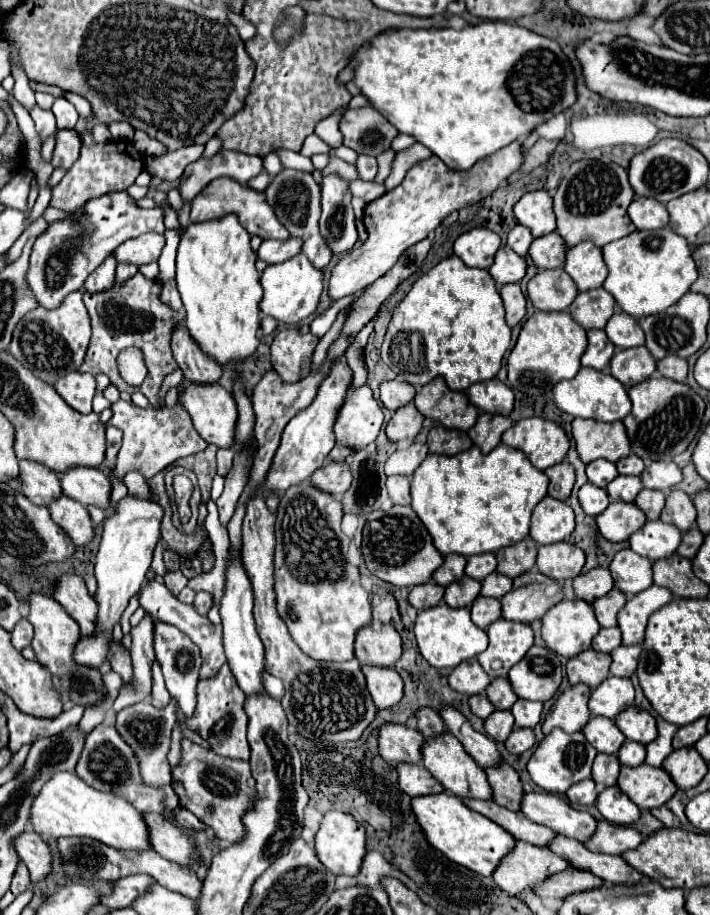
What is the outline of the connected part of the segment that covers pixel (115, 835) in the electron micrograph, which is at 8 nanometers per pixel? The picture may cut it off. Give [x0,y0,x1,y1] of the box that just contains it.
[30,772,148,850]

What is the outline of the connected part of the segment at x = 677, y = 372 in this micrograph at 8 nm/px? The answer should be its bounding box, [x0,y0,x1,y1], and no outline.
[658,356,688,382]

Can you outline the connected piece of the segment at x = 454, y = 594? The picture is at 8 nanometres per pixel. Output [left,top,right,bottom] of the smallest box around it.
[444,576,482,608]

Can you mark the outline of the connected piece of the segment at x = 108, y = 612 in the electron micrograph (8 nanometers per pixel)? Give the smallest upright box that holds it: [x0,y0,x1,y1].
[72,494,162,668]

